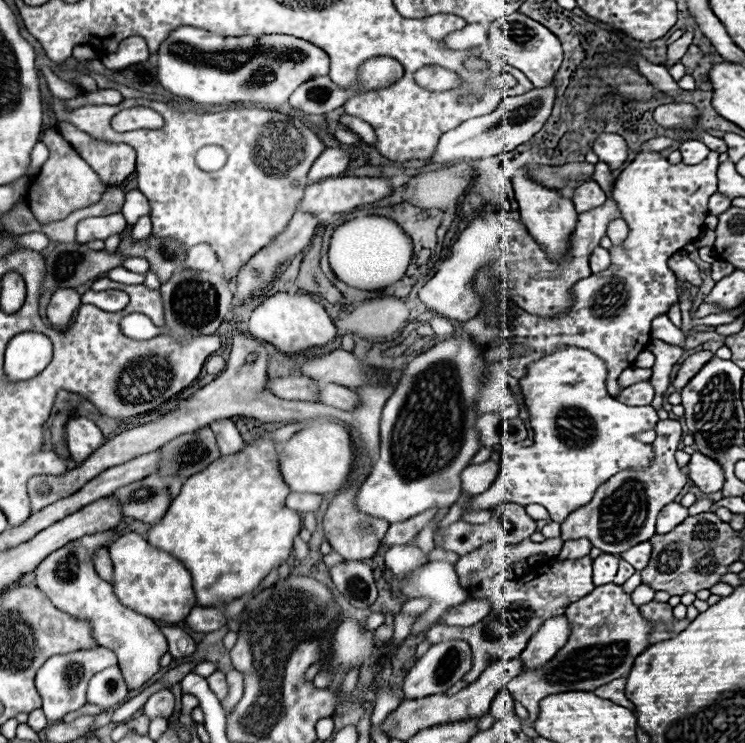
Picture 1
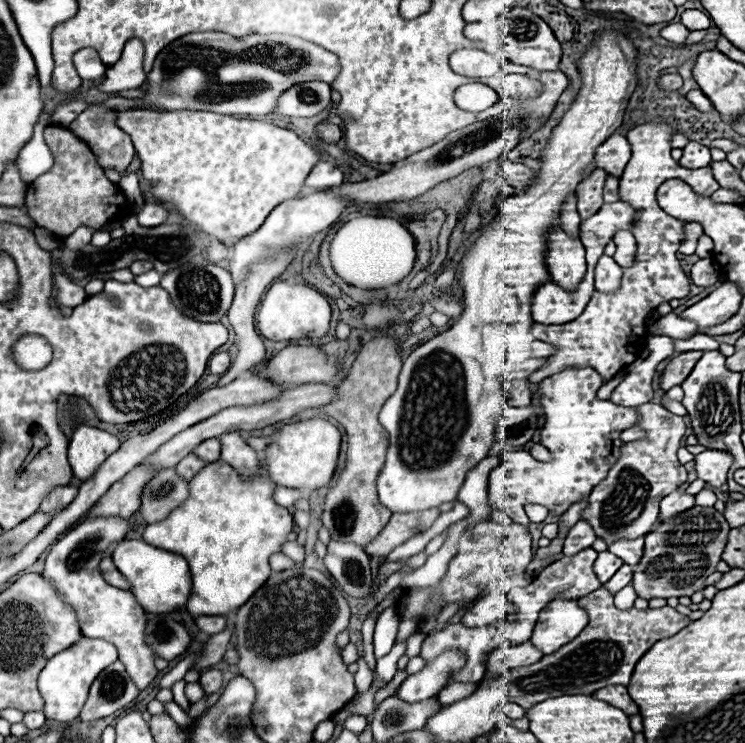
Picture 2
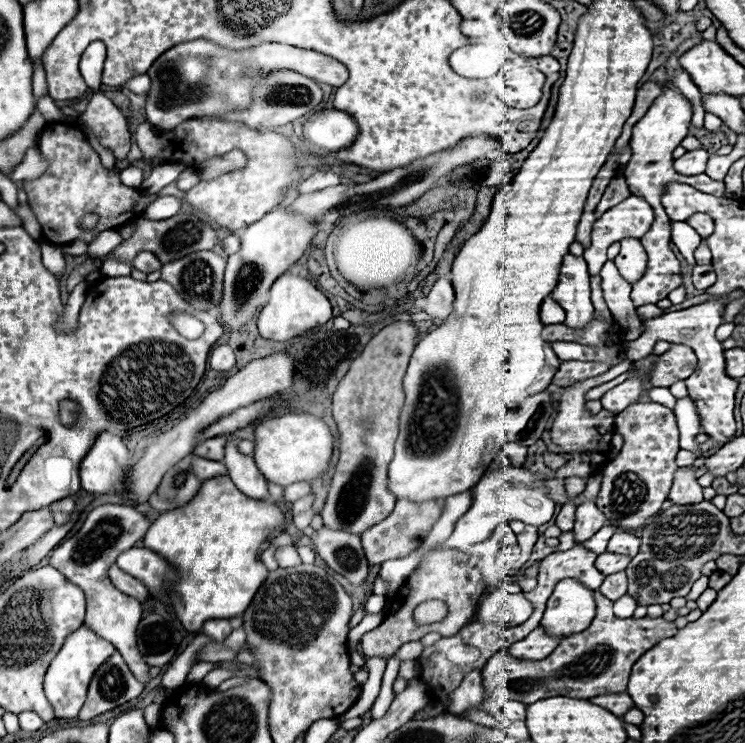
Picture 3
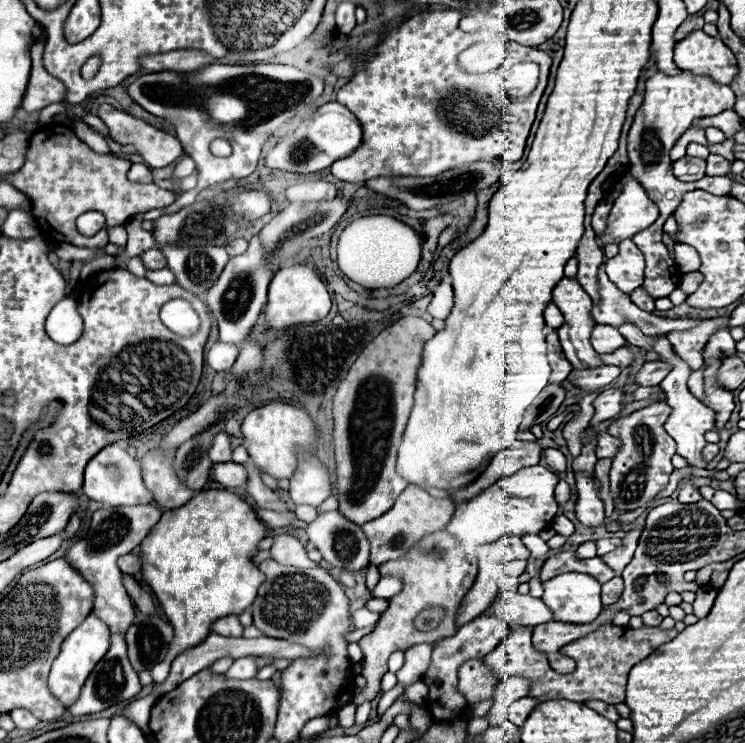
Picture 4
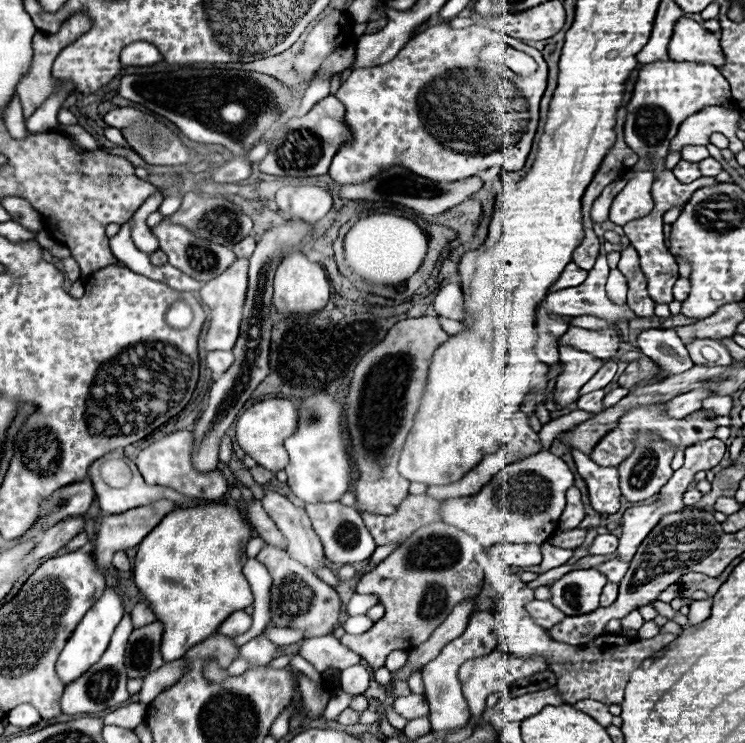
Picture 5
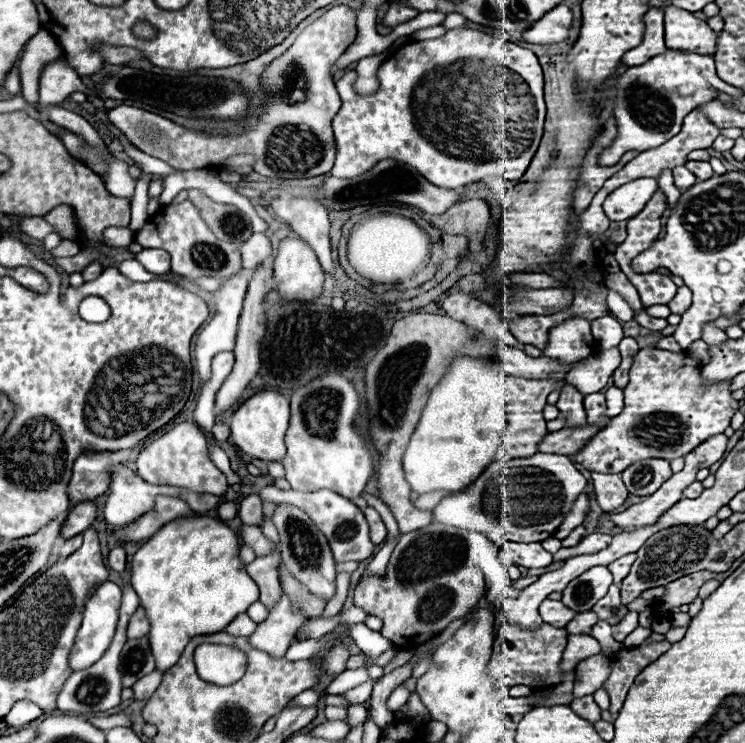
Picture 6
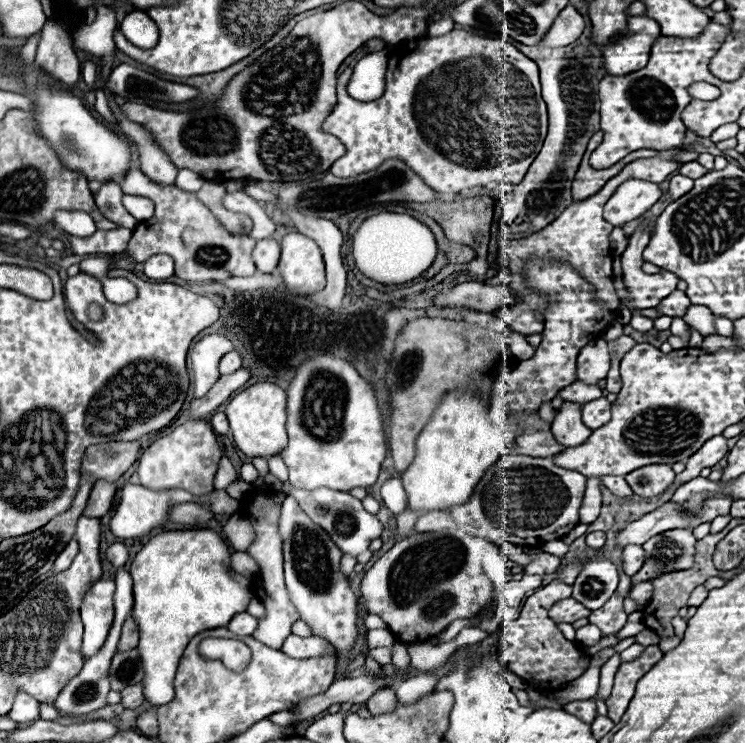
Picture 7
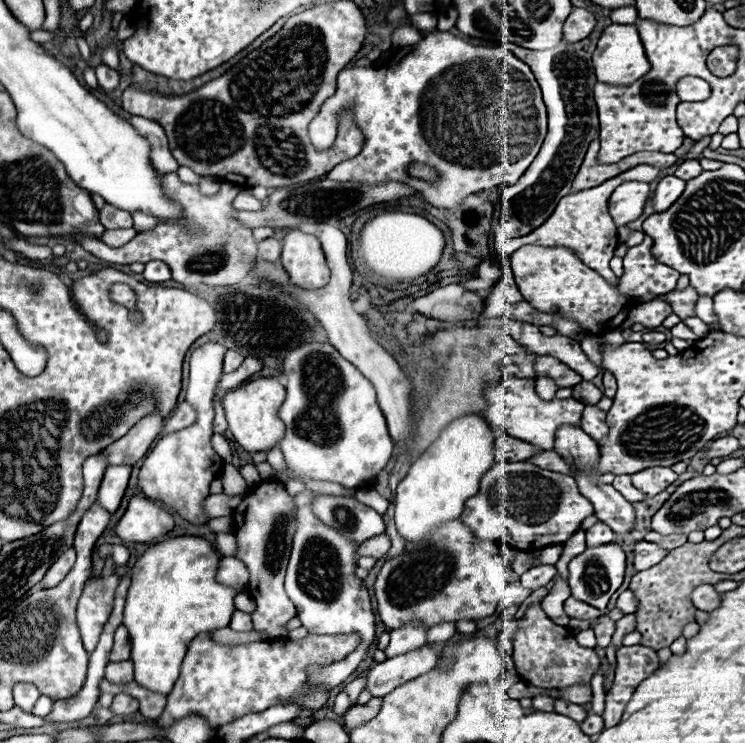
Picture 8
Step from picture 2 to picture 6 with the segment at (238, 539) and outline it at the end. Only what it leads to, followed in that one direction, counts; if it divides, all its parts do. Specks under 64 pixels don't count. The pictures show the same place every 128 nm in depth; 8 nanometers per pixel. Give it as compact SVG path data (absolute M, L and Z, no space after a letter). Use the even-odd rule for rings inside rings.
M190 516L190 520L172 520L165 524L132 558L132 586L140 598L140 606L150 620L150 650L156 660L156 670L166 672L178 662L182 648L198 634L222 632L234 616L246 612L258 600L258 586L244 572L244 564L238 558L238 534L218 518Z

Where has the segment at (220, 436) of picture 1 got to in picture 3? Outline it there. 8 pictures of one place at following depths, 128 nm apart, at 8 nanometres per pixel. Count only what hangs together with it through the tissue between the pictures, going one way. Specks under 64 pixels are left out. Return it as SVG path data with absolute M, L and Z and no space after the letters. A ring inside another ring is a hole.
M230 440L226 444L226 458L222 462L226 464L232 482L236 484L236 488L242 494L246 494L246 496L250 496L254 500L270 500L266 478L256 468L252 456L240 454L236 450L236 442Z

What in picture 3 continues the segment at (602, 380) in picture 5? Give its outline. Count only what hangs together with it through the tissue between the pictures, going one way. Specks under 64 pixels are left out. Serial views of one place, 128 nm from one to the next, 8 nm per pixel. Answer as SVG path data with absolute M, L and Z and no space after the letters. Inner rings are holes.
M570 360L570 362L562 362L560 370L556 372L552 384L556 386L572 386L576 382L582 382L590 376L600 376L606 370L610 370L608 364L602 362L578 362L578 360Z

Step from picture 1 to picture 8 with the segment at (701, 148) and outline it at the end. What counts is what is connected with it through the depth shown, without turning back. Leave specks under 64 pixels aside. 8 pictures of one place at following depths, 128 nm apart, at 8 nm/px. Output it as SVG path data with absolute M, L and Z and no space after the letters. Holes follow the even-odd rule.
M676 176L662 178L650 198L654 212L666 212L666 208L670 208L670 204L674 204L674 200L678 200L678 196L684 192L684 186L686 182L678 180Z

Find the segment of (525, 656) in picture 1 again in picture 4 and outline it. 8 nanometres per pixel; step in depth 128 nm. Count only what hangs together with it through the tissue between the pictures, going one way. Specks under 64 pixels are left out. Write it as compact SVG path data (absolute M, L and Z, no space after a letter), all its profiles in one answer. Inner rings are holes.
M566 572L552 576L544 584L544 604L554 612L554 620L570 620L570 624L586 624L602 610L602 584L582 572Z

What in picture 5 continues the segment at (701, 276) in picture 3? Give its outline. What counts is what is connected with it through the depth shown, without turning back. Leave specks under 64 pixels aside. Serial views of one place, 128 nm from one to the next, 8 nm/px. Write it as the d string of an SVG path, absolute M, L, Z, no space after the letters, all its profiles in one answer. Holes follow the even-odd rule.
M680 278L680 280L674 284L674 300L684 302L684 300L688 298L688 292L690 292L690 280L688 280L688 278Z

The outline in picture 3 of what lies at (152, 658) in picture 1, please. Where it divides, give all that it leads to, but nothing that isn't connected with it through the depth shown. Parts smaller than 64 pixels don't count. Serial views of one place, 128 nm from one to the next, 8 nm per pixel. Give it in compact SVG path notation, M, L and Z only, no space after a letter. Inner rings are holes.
M104 504L94 508L84 526L78 530L76 536L60 544L52 558L50 564L58 568L72 584L78 584L84 594L86 594L86 620L84 624L94 630L98 636L106 638L116 646L116 650L122 654L130 670L140 682L148 682L148 666L138 656L136 648L136 628L142 618L142 602L126 596L124 592L116 590L114 584L110 582L108 568L116 562L116 558L132 548L140 538L144 538L146 530L150 528L150 520L138 512L134 506L122 506L122 504Z

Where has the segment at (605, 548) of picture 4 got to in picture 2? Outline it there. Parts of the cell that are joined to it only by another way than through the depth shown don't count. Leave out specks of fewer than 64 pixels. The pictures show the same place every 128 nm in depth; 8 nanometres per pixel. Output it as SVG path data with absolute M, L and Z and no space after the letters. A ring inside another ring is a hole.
M644 538L616 540L608 546L610 552L614 552L618 558L624 560L624 564L630 564L630 566L634 566L642 558L642 548L644 548Z

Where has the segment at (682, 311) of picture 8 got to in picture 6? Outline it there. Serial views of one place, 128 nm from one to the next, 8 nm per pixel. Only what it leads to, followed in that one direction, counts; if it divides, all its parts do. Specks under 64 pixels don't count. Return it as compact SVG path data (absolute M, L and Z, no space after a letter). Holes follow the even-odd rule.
M706 322L706 324L702 326L702 340L704 340L706 344L720 344L720 342L724 342L726 338L728 338L728 336L724 334L724 330L716 328L714 322Z

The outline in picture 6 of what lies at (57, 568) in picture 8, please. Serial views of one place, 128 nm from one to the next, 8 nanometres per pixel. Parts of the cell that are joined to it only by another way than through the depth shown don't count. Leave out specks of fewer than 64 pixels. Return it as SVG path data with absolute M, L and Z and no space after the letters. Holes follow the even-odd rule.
M78 534L78 536L74 536L74 538L68 538L64 544L62 544L62 548L60 548L60 558L64 560L64 558L68 558L72 552L76 552L78 548L82 546L82 534Z

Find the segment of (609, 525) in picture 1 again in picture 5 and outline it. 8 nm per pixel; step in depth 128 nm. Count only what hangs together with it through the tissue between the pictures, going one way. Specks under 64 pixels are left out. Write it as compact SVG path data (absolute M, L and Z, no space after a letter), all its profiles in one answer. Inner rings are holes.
M702 386L702 388L694 388L690 392L684 392L676 398L672 398L666 408L670 412L670 416L686 416L686 412L694 412L702 406L702 400L708 398L710 394L714 394L710 388ZM638 436L638 448L618 466L622 496L630 502L640 502L658 494L658 488L674 472L670 468L674 452L662 440L654 440L654 436Z

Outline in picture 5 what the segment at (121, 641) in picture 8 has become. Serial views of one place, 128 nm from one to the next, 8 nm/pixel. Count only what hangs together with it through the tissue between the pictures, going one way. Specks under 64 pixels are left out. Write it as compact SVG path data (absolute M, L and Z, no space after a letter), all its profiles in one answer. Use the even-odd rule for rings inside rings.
M138 602L138 604L134 606L134 610L132 610L132 624L134 624L134 628L148 626L148 624L152 624L154 620L156 620L156 616L154 616L154 612L150 610L150 606L148 606L146 602Z

